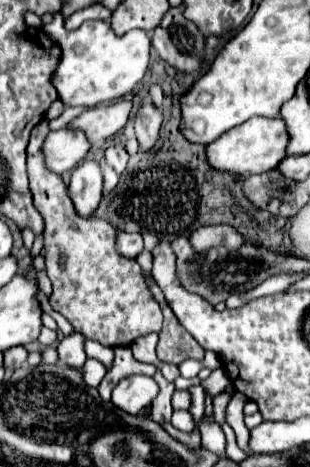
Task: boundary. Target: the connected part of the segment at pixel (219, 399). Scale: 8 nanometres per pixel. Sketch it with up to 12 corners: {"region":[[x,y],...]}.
{"region":[[227,390],[213,398],[215,422],[225,422]]}

